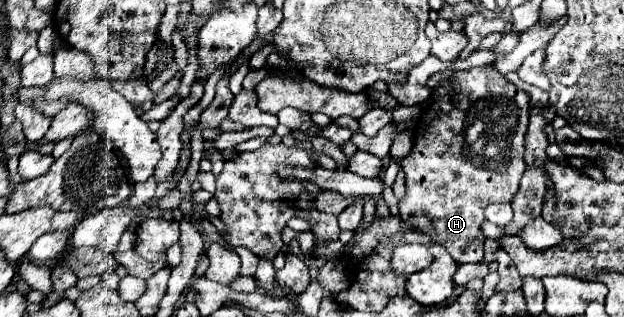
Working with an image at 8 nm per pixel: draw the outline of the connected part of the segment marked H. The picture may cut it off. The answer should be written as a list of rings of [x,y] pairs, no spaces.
[[[472,67],[466,71],[458,71],[454,73],[450,79],[440,81],[436,85],[436,91],[432,95],[430,105],[420,113],[418,121],[416,121],[416,129],[414,129],[414,147],[412,151],[402,159],[402,169],[406,173],[406,195],[398,201],[400,207],[400,217],[404,223],[412,225],[416,231],[428,235],[432,239],[432,243],[440,243],[442,247],[446,247],[448,253],[452,253],[452,258],[458,264],[478,263],[482,261],[484,255],[484,237],[480,233],[480,225],[484,221],[484,209],[490,203],[510,203],[512,197],[516,195],[518,187],[520,187],[520,179],[522,173],[526,169],[524,163],[524,137],[528,131],[528,111],[530,111],[530,95],[522,89],[518,89],[514,83],[510,83],[506,79],[506,75],[498,73],[498,69],[494,67]]]

